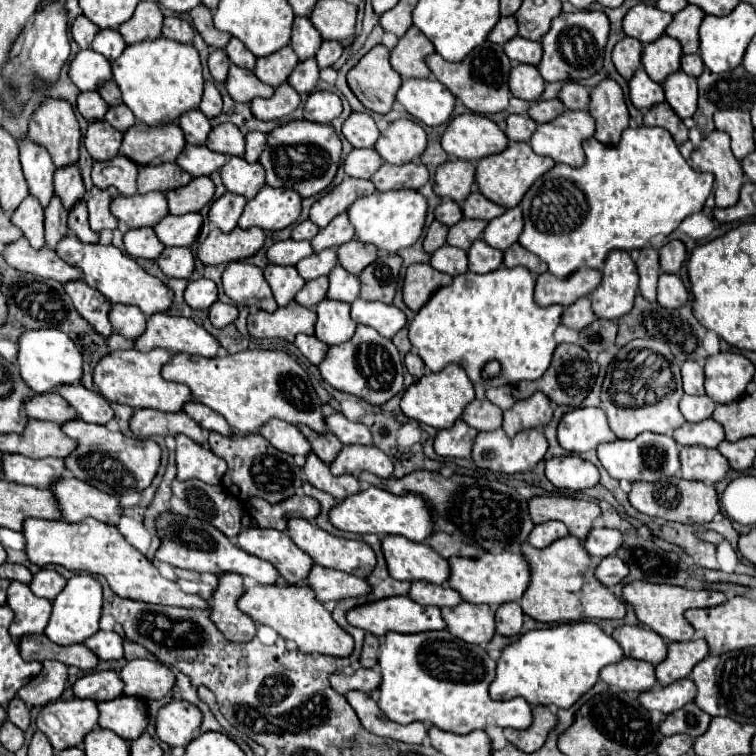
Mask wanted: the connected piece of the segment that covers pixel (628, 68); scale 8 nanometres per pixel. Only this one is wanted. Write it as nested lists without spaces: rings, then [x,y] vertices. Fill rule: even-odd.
[[[623,37],[615,49],[613,49],[613,63],[615,69],[629,81],[635,71],[641,67],[641,53],[643,53],[643,43],[633,39],[633,37]]]

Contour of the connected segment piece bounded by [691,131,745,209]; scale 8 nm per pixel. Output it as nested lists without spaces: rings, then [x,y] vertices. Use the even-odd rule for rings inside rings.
[[[709,133],[701,147],[693,151],[691,167],[695,171],[707,171],[715,177],[715,207],[733,207],[737,203],[745,183],[745,173],[741,163],[733,157],[727,133]]]

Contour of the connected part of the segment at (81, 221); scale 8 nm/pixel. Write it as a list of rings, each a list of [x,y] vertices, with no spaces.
[[[85,199],[77,201],[71,211],[69,211],[69,221],[67,221],[71,233],[75,233],[81,241],[85,243],[97,243],[99,241],[99,233],[93,233],[87,221],[87,207],[85,207]]]

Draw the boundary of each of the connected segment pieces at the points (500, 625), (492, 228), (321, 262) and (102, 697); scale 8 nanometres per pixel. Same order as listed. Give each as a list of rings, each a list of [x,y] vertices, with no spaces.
[[[517,601],[503,603],[495,611],[495,625],[497,625],[497,633],[501,633],[501,635],[507,635],[507,637],[517,635],[523,625],[523,611],[521,611],[519,603]]]
[[[519,207],[507,209],[501,217],[489,221],[487,229],[483,231],[483,239],[495,249],[509,249],[523,231],[523,213]]]
[[[325,249],[325,251],[313,253],[305,259],[301,259],[295,267],[305,281],[311,281],[311,279],[317,279],[321,275],[329,275],[335,265],[337,265],[335,249]]]
[[[99,671],[81,677],[73,685],[73,693],[79,699],[93,699],[93,701],[111,701],[123,695],[123,681],[115,671]]]

